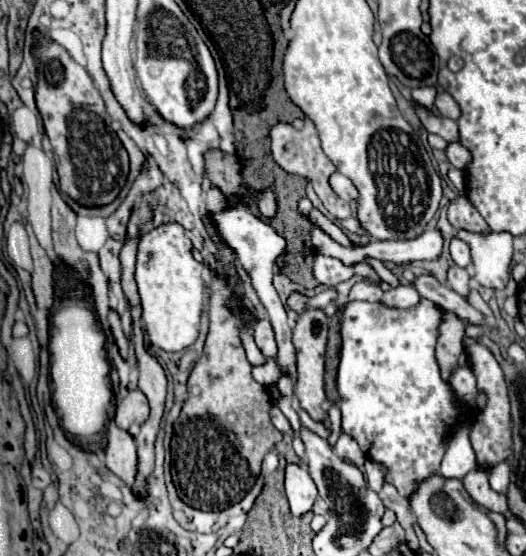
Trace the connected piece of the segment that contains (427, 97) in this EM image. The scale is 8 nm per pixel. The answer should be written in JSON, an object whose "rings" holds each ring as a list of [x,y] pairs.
{"rings":[[[415,88],[412,90],[412,98],[427,110],[432,110],[436,98],[436,88]]]}

